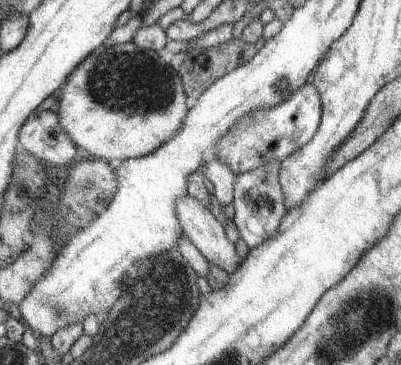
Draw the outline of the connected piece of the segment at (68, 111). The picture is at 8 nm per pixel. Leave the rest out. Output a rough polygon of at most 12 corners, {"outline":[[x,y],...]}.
{"outline":[[132,41],[59,89],[61,126],[108,162],[151,154],[190,109]]}

